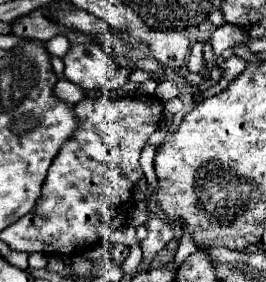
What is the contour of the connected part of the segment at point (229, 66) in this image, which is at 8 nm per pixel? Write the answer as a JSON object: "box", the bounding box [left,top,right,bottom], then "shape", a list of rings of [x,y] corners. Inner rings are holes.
{"box":[202,56,248,98],"shape":[[[232,56],[232,58],[228,58],[226,62],[222,62],[222,66],[220,66],[220,68],[222,68],[222,80],[220,80],[216,86],[204,90],[204,92],[202,92],[204,98],[222,92],[222,90],[228,86],[228,82],[234,80],[234,78],[236,78],[244,68],[246,68],[246,64],[248,64],[248,62],[246,62],[244,58],[238,58],[238,56]]]}

